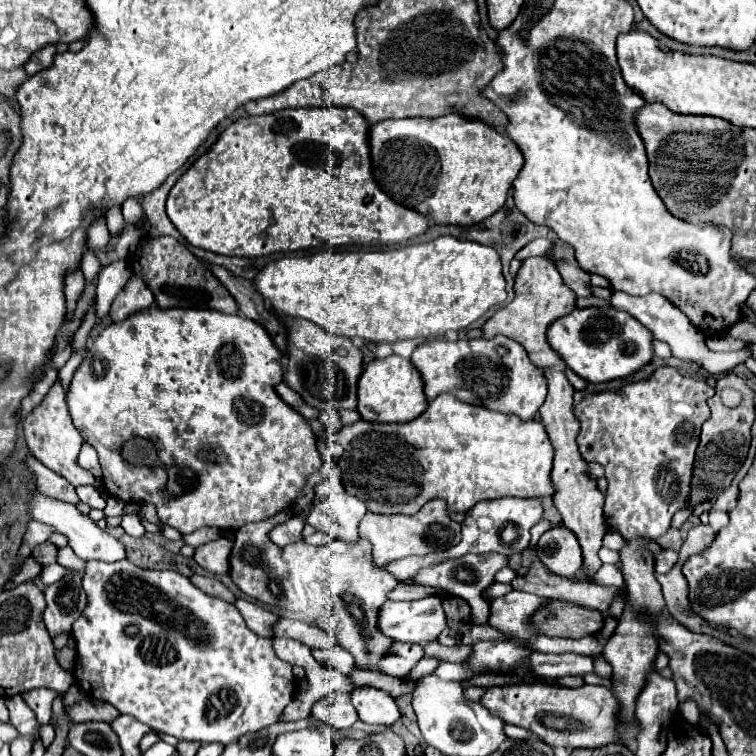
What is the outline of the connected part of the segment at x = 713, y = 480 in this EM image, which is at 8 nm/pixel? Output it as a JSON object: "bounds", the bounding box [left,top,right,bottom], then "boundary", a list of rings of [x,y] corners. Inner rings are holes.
{"bounds":[673,373,755,527],"boundary":[[[725,373],[717,379],[717,385],[715,385],[715,395],[707,401],[709,403],[709,409],[711,409],[711,419],[705,421],[703,425],[703,431],[701,431],[701,441],[699,441],[699,447],[697,447],[697,455],[695,455],[695,467],[693,467],[693,481],[691,481],[691,493],[689,493],[689,505],[691,507],[685,507],[681,511],[677,511],[673,515],[673,527],[681,527],[689,515],[693,513],[693,509],[703,503],[703,501],[713,501],[717,499],[733,481],[735,473],[741,469],[743,461],[745,461],[745,455],[749,451],[749,443],[751,443],[751,425],[755,421],[755,393],[747,387],[747,383],[735,375],[735,373]],[[723,387],[733,387],[733,389],[739,389],[739,393],[743,395],[743,401],[739,407],[735,409],[729,409],[721,403],[721,389]]]}

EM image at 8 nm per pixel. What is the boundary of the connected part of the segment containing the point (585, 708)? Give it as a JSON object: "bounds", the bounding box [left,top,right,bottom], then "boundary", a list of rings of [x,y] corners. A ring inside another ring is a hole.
{"bounds":[479,685,617,747],"boundary":[[[501,685],[485,689],[479,701],[489,711],[497,711],[505,723],[533,731],[551,747],[601,747],[617,741],[617,701],[603,685],[583,685],[577,689],[555,685]]]}

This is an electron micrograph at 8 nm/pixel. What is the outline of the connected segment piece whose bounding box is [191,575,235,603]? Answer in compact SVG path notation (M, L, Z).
M193 575L193 577L191 577L191 583L193 583L195 587L199 587L201 591L205 591L207 595L211 595L211 597L219 597L219 599L225 599L225 601L229 601L229 603L235 601L235 595L233 595L221 581L217 581L217 579L213 579L213 577Z

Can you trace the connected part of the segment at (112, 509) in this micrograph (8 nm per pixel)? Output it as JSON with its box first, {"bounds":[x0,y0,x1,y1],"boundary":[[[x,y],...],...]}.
{"bounds":[103,497,125,517],"boundary":[[[109,497],[107,499],[107,507],[103,509],[105,511],[105,515],[107,517],[111,517],[111,515],[123,515],[123,507],[125,507],[125,503],[121,501],[121,499],[117,499],[117,497]]]}

